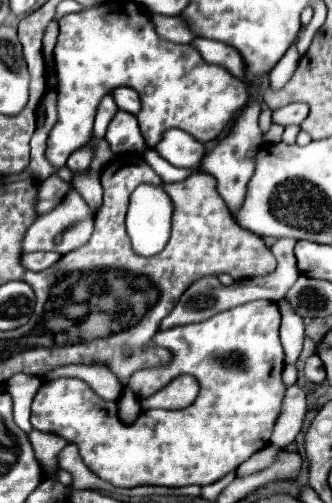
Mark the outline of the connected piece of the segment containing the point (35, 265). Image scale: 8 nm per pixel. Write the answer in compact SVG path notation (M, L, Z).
M31 252L21 256L21 266L27 270L45 270L55 264L61 256L57 252Z

